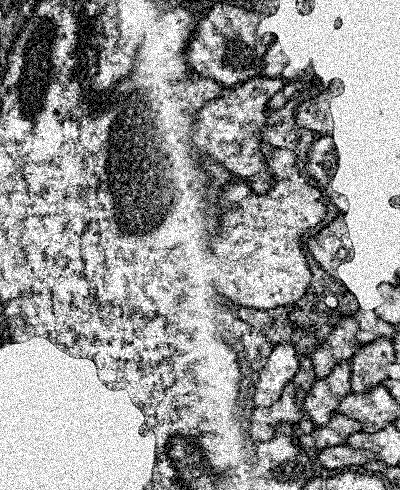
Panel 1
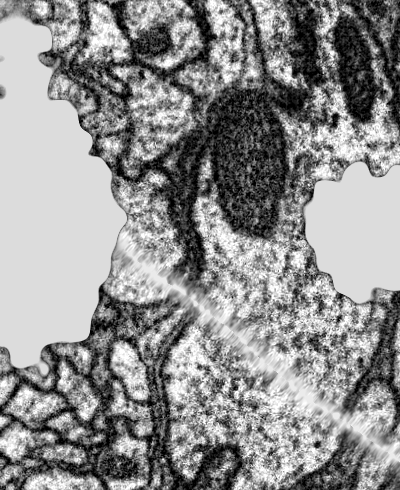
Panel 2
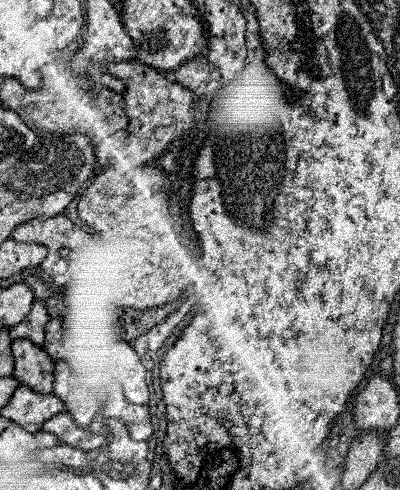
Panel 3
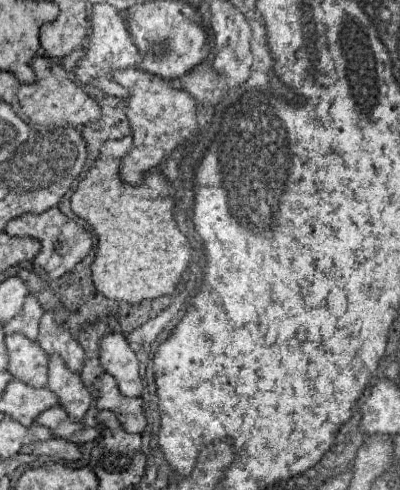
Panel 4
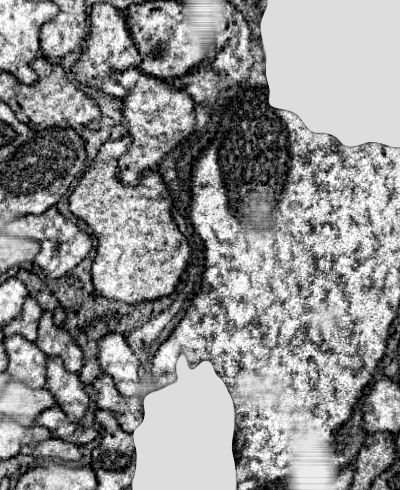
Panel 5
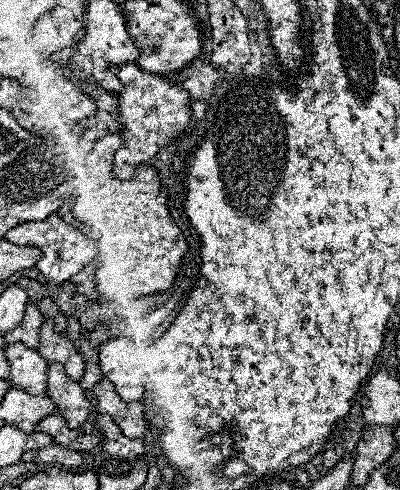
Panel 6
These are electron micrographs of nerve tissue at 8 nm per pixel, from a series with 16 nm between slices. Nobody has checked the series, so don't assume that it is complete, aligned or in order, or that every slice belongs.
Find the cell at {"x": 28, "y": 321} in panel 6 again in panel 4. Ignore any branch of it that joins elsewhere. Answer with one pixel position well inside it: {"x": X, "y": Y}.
{"x": 27, "y": 322}

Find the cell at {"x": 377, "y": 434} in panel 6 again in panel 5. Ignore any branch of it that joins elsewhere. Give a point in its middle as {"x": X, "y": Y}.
{"x": 377, "y": 453}

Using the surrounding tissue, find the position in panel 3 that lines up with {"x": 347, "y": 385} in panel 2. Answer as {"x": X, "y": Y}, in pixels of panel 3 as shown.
{"x": 348, "y": 383}

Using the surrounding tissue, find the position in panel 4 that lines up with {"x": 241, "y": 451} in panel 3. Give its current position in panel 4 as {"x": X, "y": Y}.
{"x": 236, "y": 444}

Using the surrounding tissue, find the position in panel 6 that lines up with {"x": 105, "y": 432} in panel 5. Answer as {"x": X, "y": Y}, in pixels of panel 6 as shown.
{"x": 107, "y": 438}

